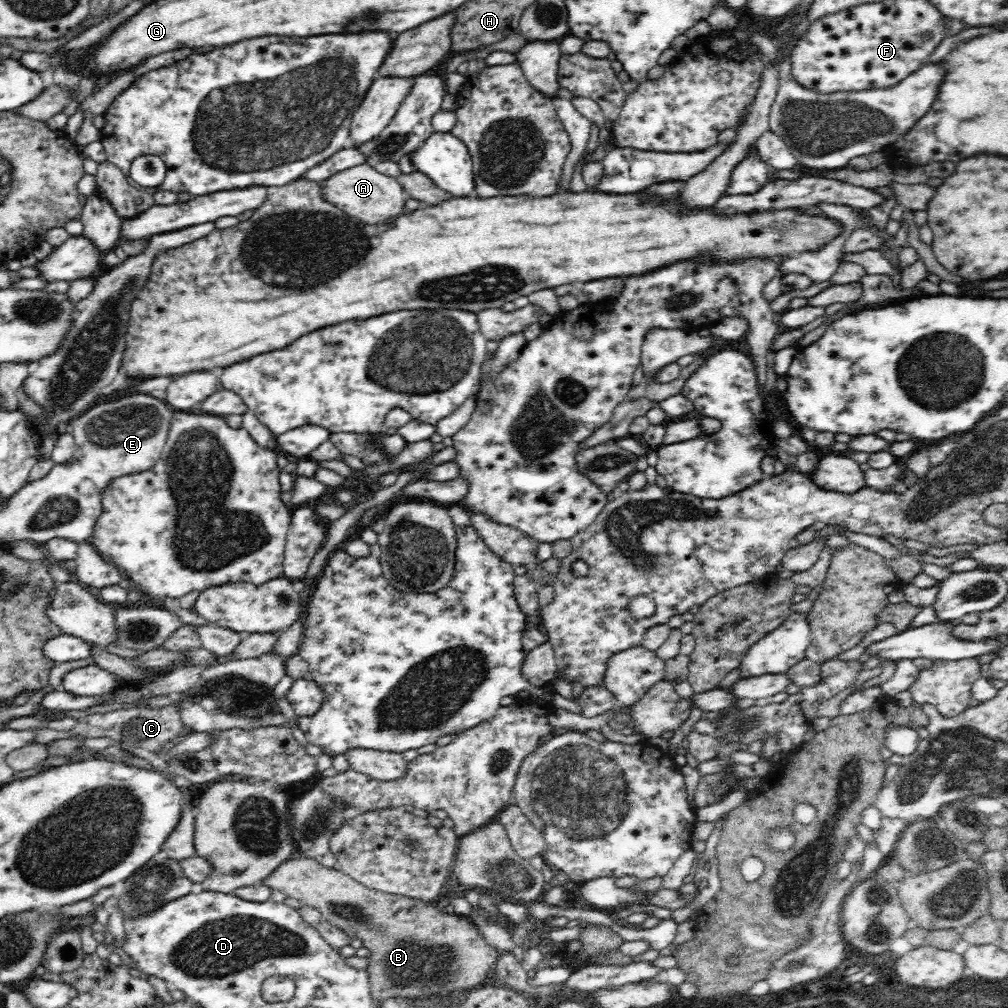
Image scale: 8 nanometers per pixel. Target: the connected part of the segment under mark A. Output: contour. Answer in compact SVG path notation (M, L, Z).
M362 163L318 181L318 185L320 185L322 199L334 204L336 208L344 210L346 214L360 218L366 224L378 224L378 222L386 222L388 218L394 218L402 212L402 206L406 202L405 190L396 180L397 177L383 175L374 167Z

